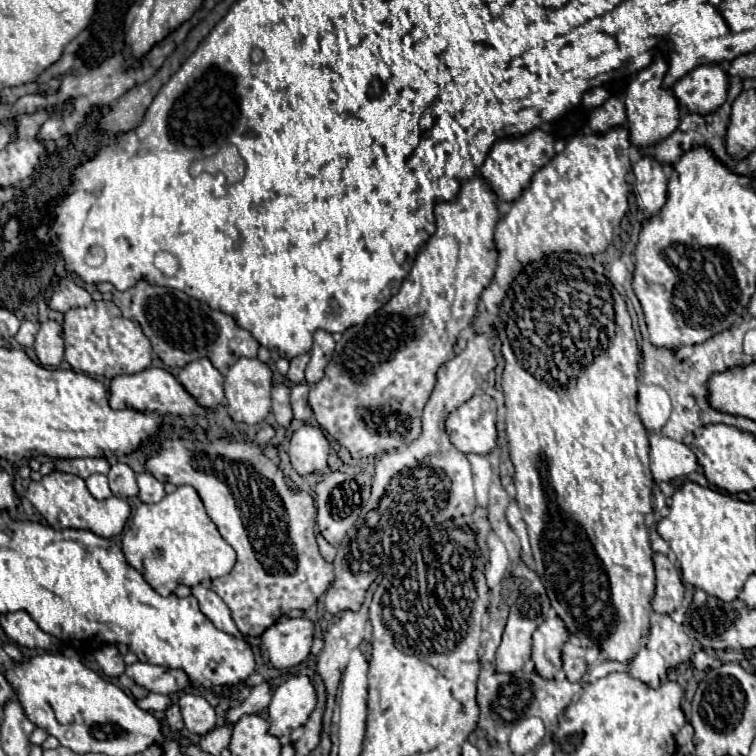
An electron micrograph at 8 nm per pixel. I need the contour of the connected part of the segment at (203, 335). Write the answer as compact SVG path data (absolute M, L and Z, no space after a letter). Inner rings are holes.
M140 281L128 291L116 291L112 283L98 283L98 291L110 291L114 295L116 307L126 319L134 319L142 325L144 335L152 341L154 353L164 361L164 365L182 369L184 365L208 357L212 365L224 375L228 367L240 357L256 357L258 341L244 329L240 329L234 319L222 311L210 309L178 289L150 285Z

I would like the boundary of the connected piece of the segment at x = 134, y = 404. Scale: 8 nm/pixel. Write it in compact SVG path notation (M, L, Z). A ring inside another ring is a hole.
M146 367L136 375L116 375L108 385L108 403L112 409L136 409L160 415L204 415L206 409L200 407L190 393L178 383L178 379L158 367Z

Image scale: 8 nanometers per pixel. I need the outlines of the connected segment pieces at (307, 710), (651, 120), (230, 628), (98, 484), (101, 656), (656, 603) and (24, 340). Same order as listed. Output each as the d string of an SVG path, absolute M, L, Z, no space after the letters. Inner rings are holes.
M296 675L284 681L272 695L268 705L270 735L282 737L290 735L294 729L302 727L316 707L316 693L310 677Z
M654 53L652 63L638 71L638 75L630 81L626 89L626 127L630 131L630 141L638 147L654 145L662 139L666 139L680 123L680 103L674 97L672 89L666 89L662 85L664 75L668 71L668 57L664 53Z
M194 585L192 587L192 595L198 599L198 605L200 605L200 611L222 631L238 637L238 639L244 639L246 635L238 631L238 627L234 625L232 617L230 617L230 609L228 605L212 591L212 589L206 589L202 585Z
M90 475L88 479L86 479L86 485L88 485L88 491L96 497L96 499L108 499L108 497L112 497L112 491L110 491L110 487L108 487L108 479L106 479L106 475Z
M104 645L104 647L100 647L98 651L94 651L94 657L96 657L100 669L104 671L104 675L118 677L118 675L124 673L126 665L124 665L124 659L122 659L122 655L120 655L120 651L118 651L116 645Z
M654 553L656 567L656 593L652 597L652 609L656 613L672 613L682 605L684 585L676 565L662 553Z
M22 321L22 325L20 325L20 329L18 329L18 333L16 333L14 339L16 339L20 345L24 345L24 347L32 347L36 333L38 333L38 325L34 325L34 323L30 323L30 321Z

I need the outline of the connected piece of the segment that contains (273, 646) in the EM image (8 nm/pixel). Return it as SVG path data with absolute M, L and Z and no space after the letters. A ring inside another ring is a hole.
M280 619L262 633L262 645L268 651L274 669L300 665L312 647L314 623L308 619Z

